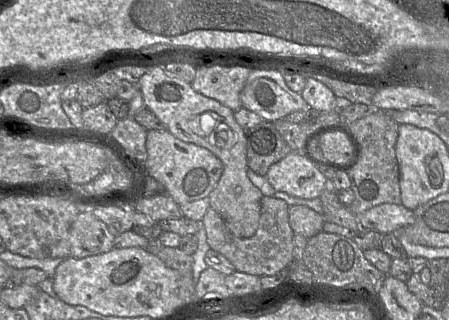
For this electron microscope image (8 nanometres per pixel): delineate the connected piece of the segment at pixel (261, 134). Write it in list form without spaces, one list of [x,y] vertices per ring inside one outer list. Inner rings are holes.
[[[263,121],[251,129],[245,129],[245,135],[247,165],[258,175],[265,176],[272,164],[292,152],[274,122]]]

